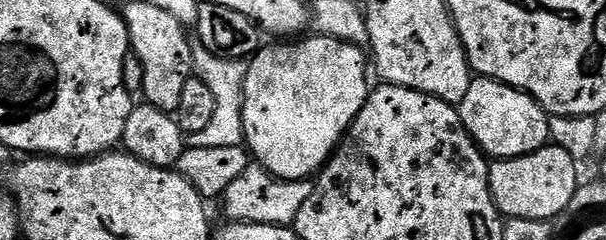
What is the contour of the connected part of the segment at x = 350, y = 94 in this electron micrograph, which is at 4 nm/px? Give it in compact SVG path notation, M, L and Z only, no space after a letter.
M310 36L290 43L264 44L247 61L245 145L258 164L286 181L301 181L322 170L357 119L369 92L369 57L360 46L333 37Z

